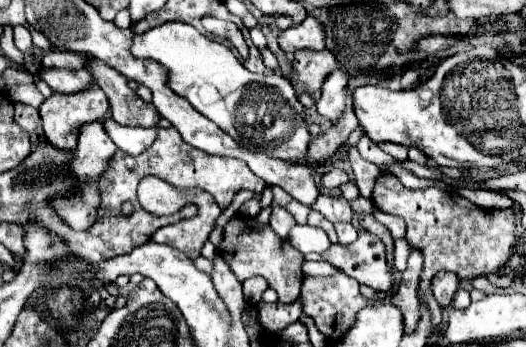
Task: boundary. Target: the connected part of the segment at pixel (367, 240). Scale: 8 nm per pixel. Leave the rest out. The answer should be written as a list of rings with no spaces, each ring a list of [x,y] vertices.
[[[365,230],[359,232],[358,238],[354,244],[342,246],[342,244],[334,244],[330,250],[322,252],[322,254],[306,254],[306,261],[326,261],[338,268],[344,270],[344,274],[356,278],[360,284],[366,284],[370,288],[374,288],[376,292],[390,292],[394,288],[394,270],[388,266],[386,262],[385,246],[383,242]]]

